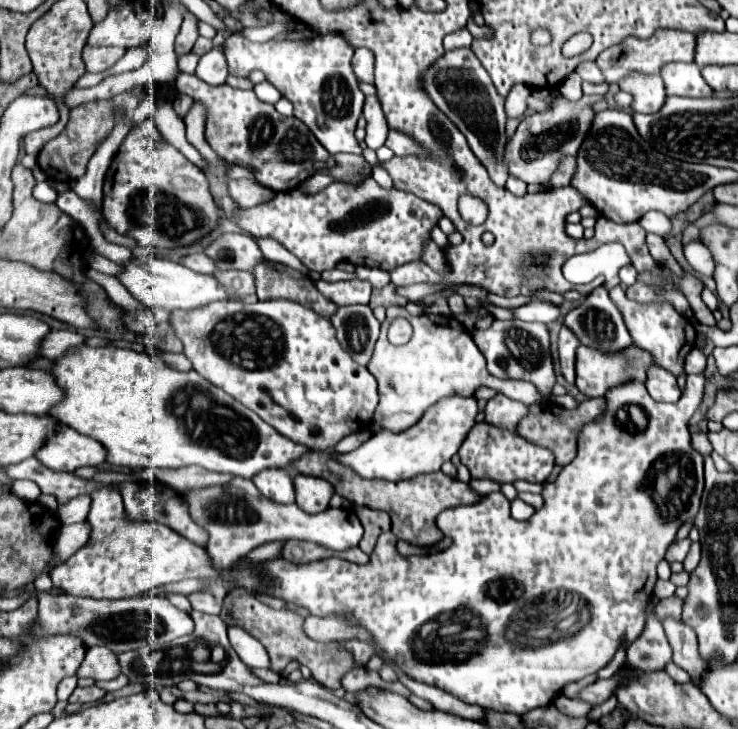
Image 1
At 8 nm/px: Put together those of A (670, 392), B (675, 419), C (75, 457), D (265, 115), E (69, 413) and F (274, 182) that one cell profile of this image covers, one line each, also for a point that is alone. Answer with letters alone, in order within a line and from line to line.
A
B
C
D F
E

